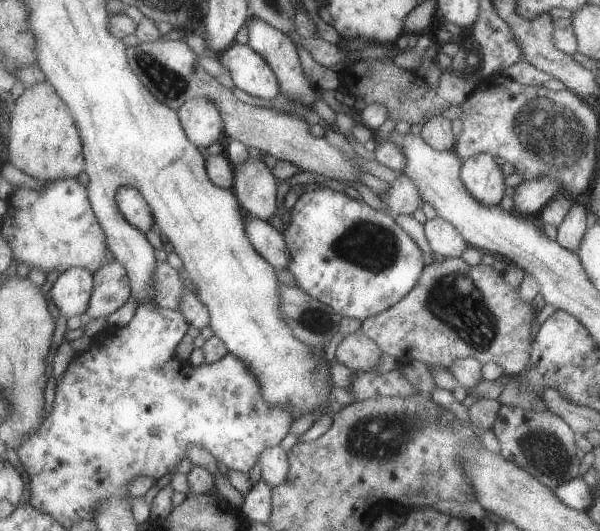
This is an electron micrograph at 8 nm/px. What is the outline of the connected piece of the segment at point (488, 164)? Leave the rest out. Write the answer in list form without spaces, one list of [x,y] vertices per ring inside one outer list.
[[[477,153],[462,160],[461,181],[475,201],[487,207],[497,207],[505,196],[501,161],[489,153]]]

